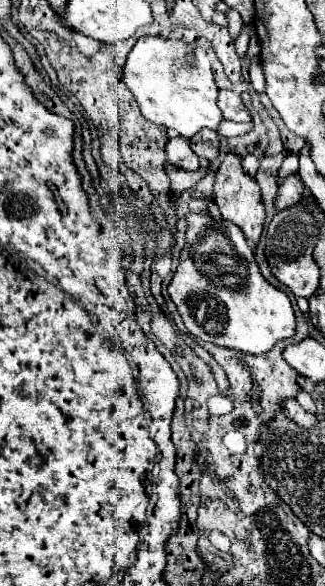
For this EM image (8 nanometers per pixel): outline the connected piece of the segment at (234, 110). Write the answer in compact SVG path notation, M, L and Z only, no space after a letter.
M222 89L220 95L218 95L218 107L222 109L222 113L224 113L224 117L226 117L228 121L238 121L238 123L252 121L250 111L244 107L240 95L236 95L234 91Z

